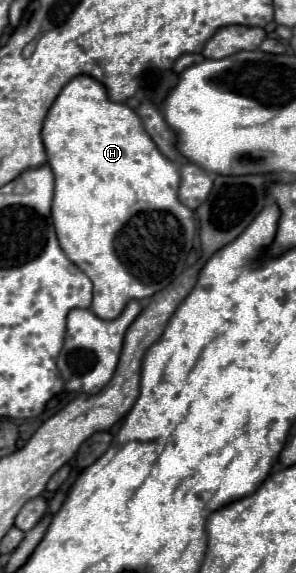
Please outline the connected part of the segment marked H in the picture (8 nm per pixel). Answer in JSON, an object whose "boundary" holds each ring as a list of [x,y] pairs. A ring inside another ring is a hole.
{"boundary":[[[78,75],[72,81],[68,81],[64,85],[64,89],[60,91],[60,95],[56,97],[54,105],[50,107],[44,127],[42,127],[42,141],[48,153],[48,163],[54,171],[54,179],[56,179],[56,189],[54,189],[54,201],[52,201],[52,219],[54,219],[54,227],[56,227],[56,235],[60,241],[62,251],[66,253],[66,257],[78,265],[92,281],[94,285],[94,297],[92,297],[92,311],[100,317],[100,319],[116,319],[122,309],[128,305],[128,301],[132,299],[146,299],[158,291],[162,291],[172,279],[176,279],[184,267],[186,267],[186,253],[192,247],[194,241],[194,233],[196,233],[196,223],[194,223],[194,213],[192,209],[184,207],[178,201],[178,183],[180,183],[180,173],[178,173],[178,165],[172,163],[170,159],[166,159],[164,155],[160,155],[158,147],[152,143],[150,135],[144,131],[144,125],[140,121],[140,117],[124,103],[116,103],[110,101],[106,87],[96,81],[90,75]]]}

